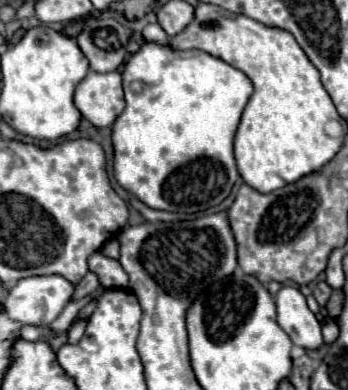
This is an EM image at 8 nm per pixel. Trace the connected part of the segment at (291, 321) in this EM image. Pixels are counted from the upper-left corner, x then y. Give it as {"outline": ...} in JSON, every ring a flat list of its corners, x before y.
{"outline":[[282,287,276,295,276,307,278,325,288,333,294,345,304,349,318,349,322,345,320,323,296,287]]}

